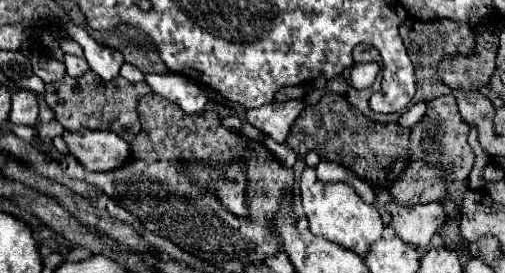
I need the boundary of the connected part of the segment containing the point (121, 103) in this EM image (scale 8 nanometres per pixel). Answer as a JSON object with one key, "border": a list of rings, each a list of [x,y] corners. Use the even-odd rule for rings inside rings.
{"border":[[[94,71],[84,73],[82,77],[74,79],[70,75],[64,75],[58,81],[46,83],[44,99],[48,107],[54,111],[56,121],[66,131],[80,131],[80,129],[110,129],[118,133],[124,141],[132,141],[142,125],[138,117],[138,99],[144,95],[150,95],[152,89],[142,83],[130,83],[124,77],[114,77],[110,81],[102,81]]]}

